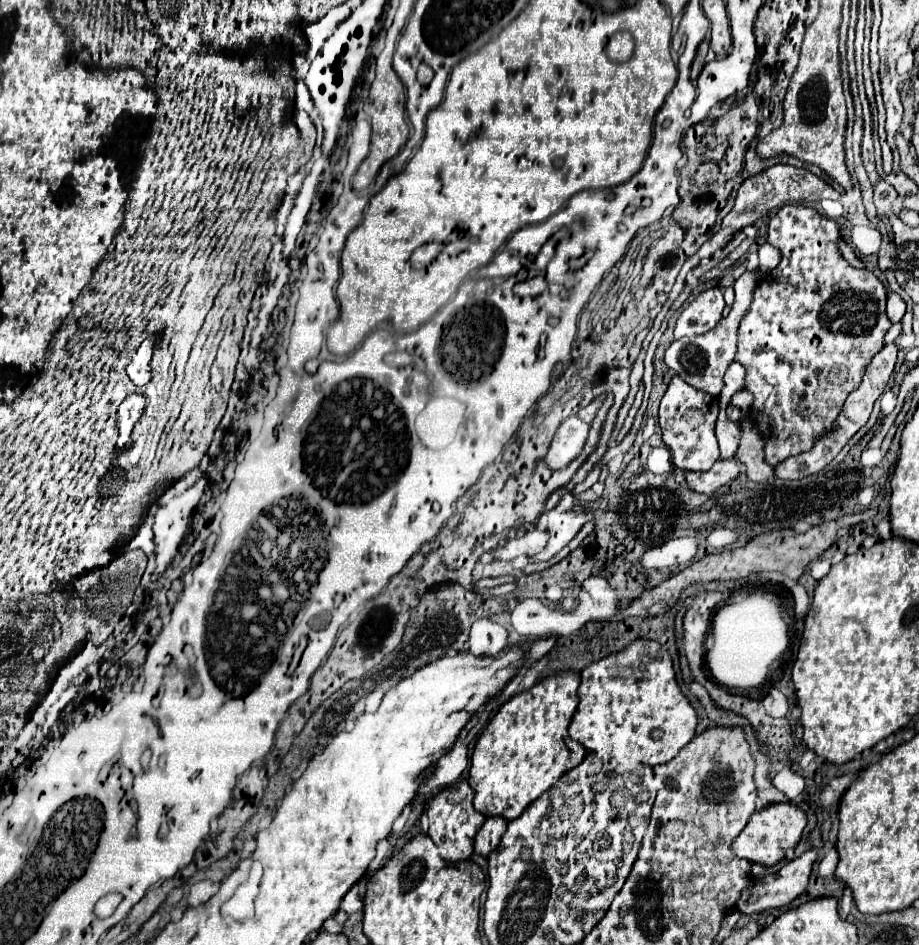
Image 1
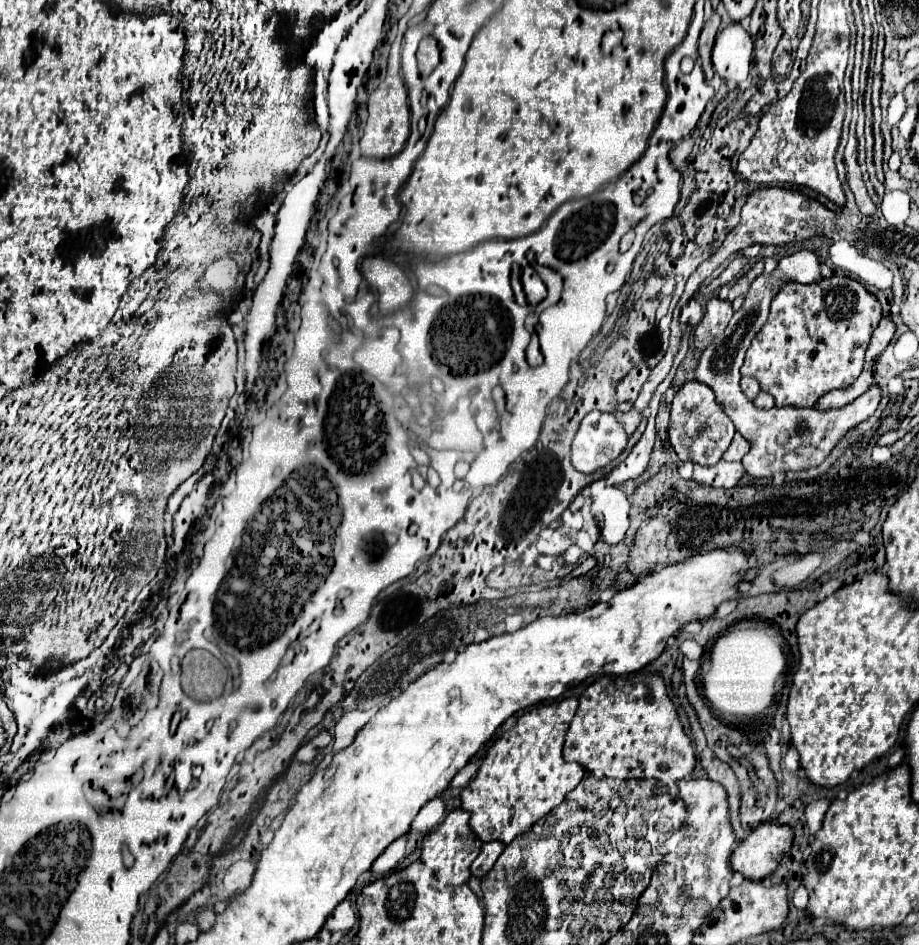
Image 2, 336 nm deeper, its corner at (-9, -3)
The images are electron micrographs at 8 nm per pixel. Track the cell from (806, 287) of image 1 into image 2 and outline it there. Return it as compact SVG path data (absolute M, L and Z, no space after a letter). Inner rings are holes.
M831 276L829 280L813 284L787 282L773 298L771 314L745 354L741 376L757 378L761 390L773 394L775 406L813 406L827 392L847 388L857 380L863 370L863 358L871 332L877 328L881 318L883 314L877 298L851 278Z

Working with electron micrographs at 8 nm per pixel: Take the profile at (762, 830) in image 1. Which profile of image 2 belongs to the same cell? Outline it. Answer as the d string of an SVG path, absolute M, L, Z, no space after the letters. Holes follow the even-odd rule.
M777 822L759 824L749 838L739 842L731 854L731 870L747 880L763 880L779 866L781 858L791 850L793 830Z

